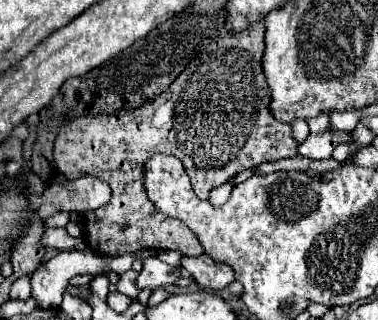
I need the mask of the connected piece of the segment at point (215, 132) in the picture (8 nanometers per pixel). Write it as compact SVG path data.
M256 21L244 31L228 31L228 35L212 41L204 53L190 61L190 65L176 77L174 85L138 109L120 109L108 115L84 115L62 125L54 143L54 163L58 171L68 179L92 175L112 187L112 199L104 207L82 215L86 221L86 243L94 253L114 257L140 249L174 249L184 255L202 253L202 245L198 245L194 233L190 233L180 219L172 219L158 211L148 199L144 187L144 165L152 155L168 153L180 159L200 199L208 199L212 187L226 183L244 169L298 155L298 143L292 137L292 127L276 121L270 111L270 87L262 71L264 31L264 21Z

